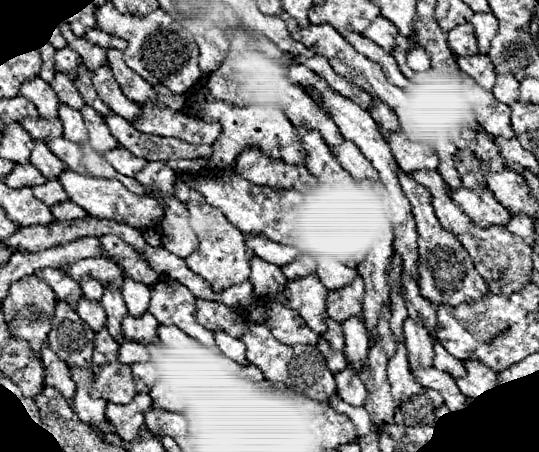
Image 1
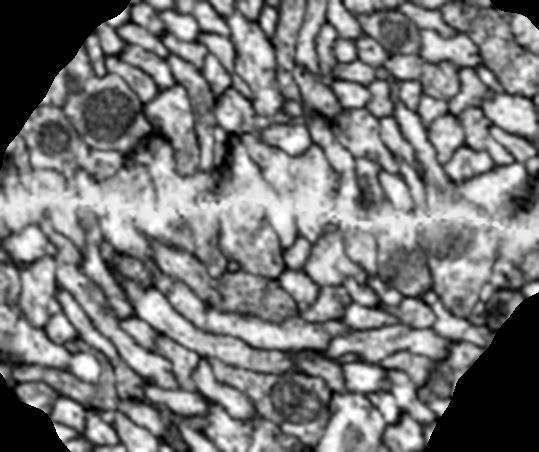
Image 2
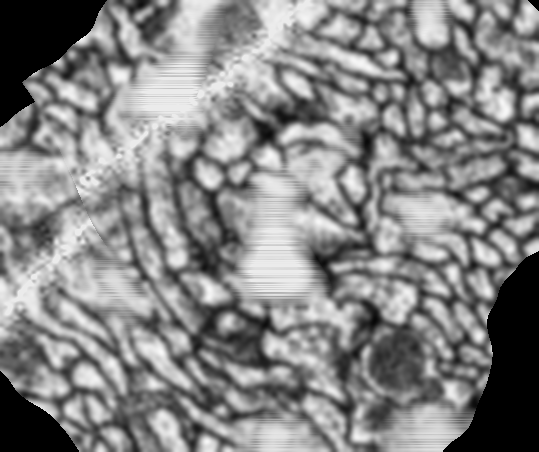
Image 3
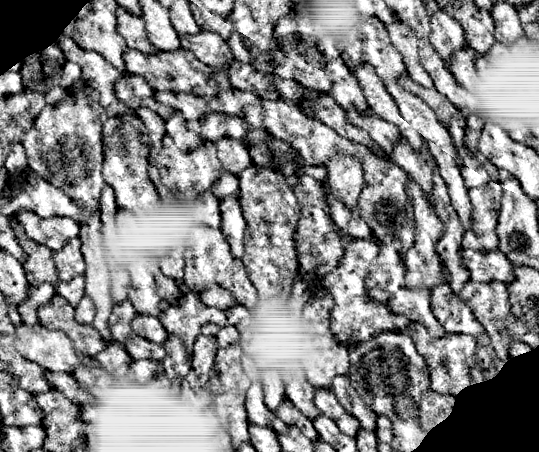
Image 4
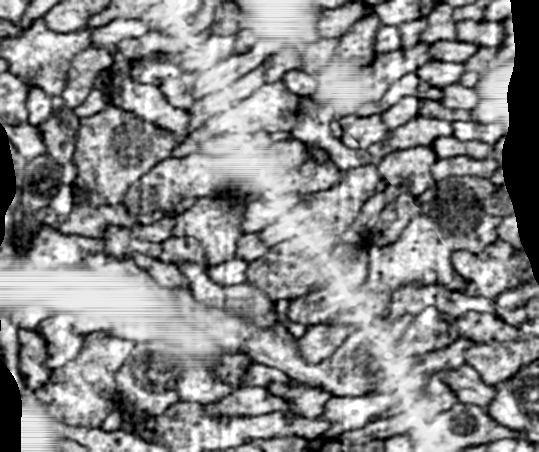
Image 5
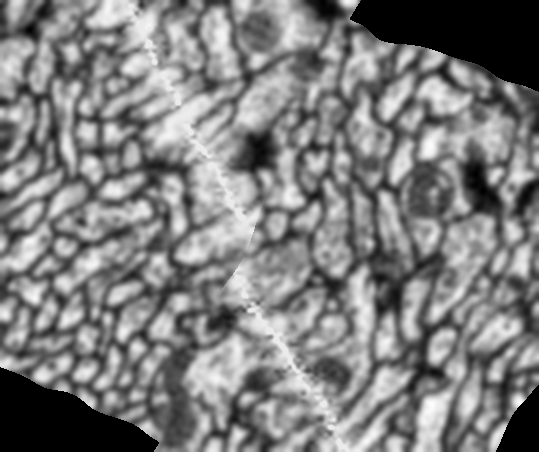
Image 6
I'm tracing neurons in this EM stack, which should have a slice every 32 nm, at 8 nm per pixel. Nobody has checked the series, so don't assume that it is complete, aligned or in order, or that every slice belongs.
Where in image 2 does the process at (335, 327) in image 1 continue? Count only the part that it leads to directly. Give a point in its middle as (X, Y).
(363, 294)

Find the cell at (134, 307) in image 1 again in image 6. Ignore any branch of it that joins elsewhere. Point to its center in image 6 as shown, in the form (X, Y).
(131, 155)

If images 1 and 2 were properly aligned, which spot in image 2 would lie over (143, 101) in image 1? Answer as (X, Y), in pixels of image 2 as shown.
(157, 95)

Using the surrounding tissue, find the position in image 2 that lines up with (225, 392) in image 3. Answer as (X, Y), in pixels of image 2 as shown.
(77, 288)

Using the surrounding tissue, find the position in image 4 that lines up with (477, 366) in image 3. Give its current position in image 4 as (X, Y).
(374, 450)

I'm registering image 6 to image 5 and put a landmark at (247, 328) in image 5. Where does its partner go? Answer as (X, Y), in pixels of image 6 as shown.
(353, 255)

